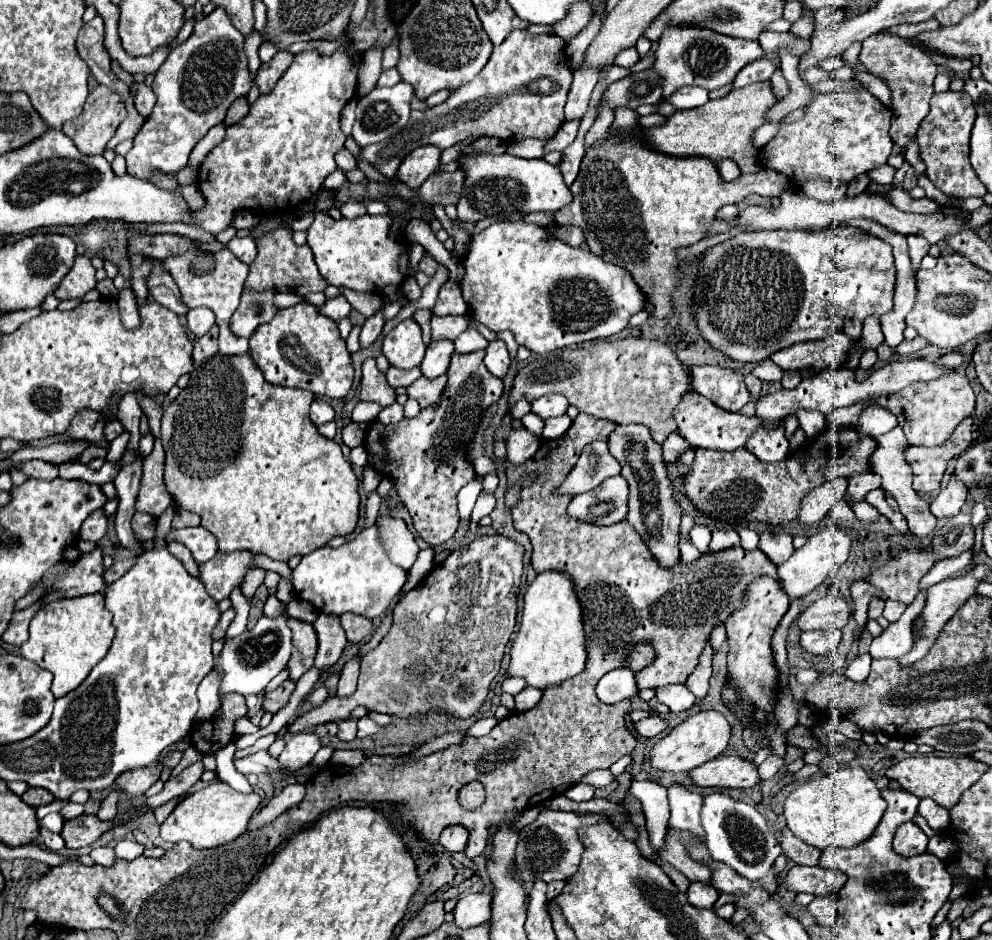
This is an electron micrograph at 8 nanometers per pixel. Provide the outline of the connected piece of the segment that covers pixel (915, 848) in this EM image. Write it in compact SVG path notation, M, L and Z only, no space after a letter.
M905 822L895 832L893 848L901 856L915 856L915 854L921 854L927 850L927 842L929 842L929 838L925 836L925 832L917 824Z

